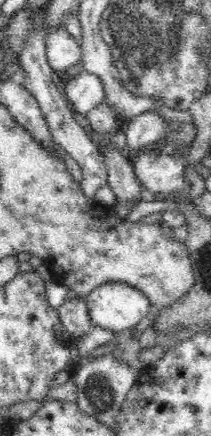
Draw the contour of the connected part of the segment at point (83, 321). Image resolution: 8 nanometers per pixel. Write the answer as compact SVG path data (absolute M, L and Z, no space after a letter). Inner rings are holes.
M68 299L57 310L60 323L69 332L70 337L79 339L81 336L87 333L87 329L90 327L90 331L95 325L92 325L92 319L89 315L89 310L85 299Z

